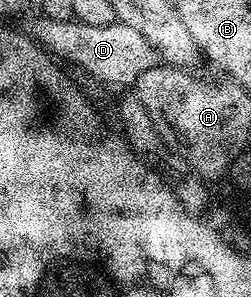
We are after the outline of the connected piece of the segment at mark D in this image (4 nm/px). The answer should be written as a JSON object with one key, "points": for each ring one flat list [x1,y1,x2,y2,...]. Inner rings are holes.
{"points":[[39,18,33,31,36,44,47,49,52,56,60,61,68,60,68,65,84,68,91,76,92,81,100,80,103,84,127,84,133,86,141,74,153,70,157,66,157,53,139,31,133,26,121,23,109,26,89,26,80,20,69,22,53,22,46,18]]}

